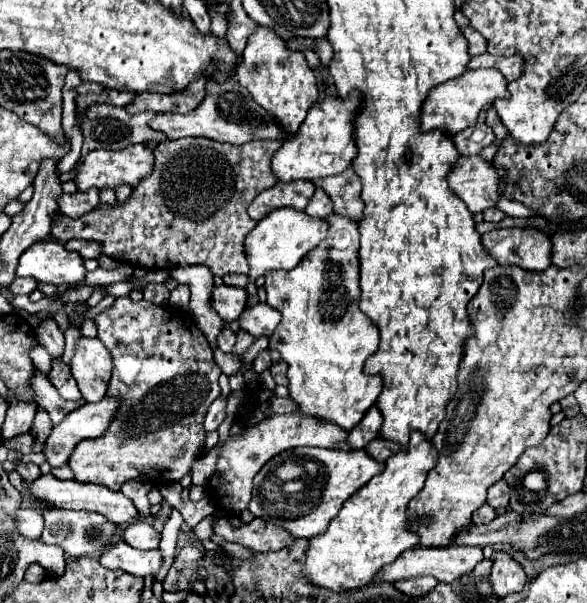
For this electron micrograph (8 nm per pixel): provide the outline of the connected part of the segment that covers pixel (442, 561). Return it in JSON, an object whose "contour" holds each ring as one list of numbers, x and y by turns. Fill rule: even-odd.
{"contour":[[450,545,446,549,416,547,416,549,410,549,410,551,402,553,400,559,396,559,394,563,382,567,380,573,376,575,376,579,394,583,394,581,400,581,400,579,410,579,410,577,418,577,418,575,430,575,430,577,436,577,438,581,452,583,454,579,460,579,462,575,470,573,476,567,476,563,480,563,482,559,484,559,482,557,482,549,468,547,468,545]]}

